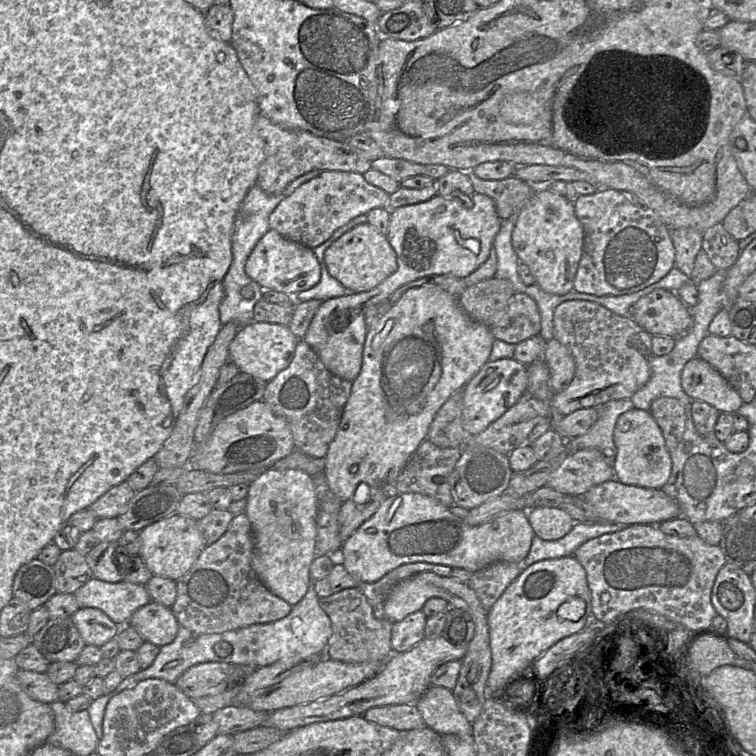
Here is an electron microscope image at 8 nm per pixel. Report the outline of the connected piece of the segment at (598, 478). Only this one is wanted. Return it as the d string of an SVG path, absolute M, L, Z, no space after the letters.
M587 448L569 453L546 486L565 495L583 496L591 488L615 479L613 461L599 450Z

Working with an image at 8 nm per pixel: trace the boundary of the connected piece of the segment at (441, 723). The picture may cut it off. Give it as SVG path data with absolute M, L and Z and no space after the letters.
M430 685L416 706L426 726L438 734L471 736L472 723L460 711L451 690Z

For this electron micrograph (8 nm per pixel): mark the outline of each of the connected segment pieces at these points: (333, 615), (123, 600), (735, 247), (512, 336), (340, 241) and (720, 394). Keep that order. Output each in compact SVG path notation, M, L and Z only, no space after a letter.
M347 588L328 597L319 597L319 604L328 615L332 635L324 657L346 663L385 662L392 654L392 622L375 618L367 597L355 588Z
M94 577L73 594L79 608L100 609L121 627L128 625L137 609L151 601L145 585L133 584L125 580L110 583Z
M717 223L703 232L701 249L707 254L716 270L729 269L741 252L738 241L725 230L722 223Z
M514 294L503 317L490 329L494 338L514 345L538 335L541 318L536 302L527 294Z
M369 223L355 226L333 242L325 251L325 262L329 274L354 293L366 292L375 288L398 268L396 252L387 236Z
M699 356L684 366L681 385L692 400L706 402L720 413L735 414L744 403L731 384Z

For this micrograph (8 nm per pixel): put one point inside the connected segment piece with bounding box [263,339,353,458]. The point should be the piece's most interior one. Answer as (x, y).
(311, 399)

